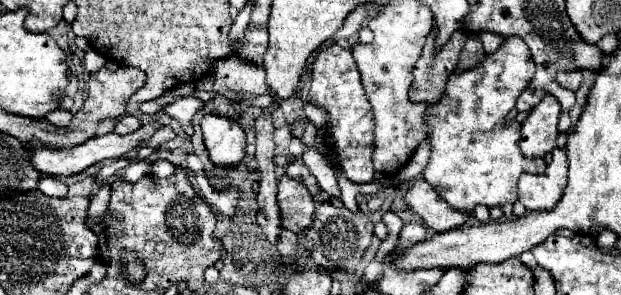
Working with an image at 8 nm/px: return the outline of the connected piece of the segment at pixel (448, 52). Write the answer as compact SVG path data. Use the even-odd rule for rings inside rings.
M436 28L430 30L426 44L422 48L422 54L414 66L414 80L410 86L412 102L434 104L442 98L448 74L456 68L466 38L468 38L468 32L456 30L442 48L436 48L434 44Z

